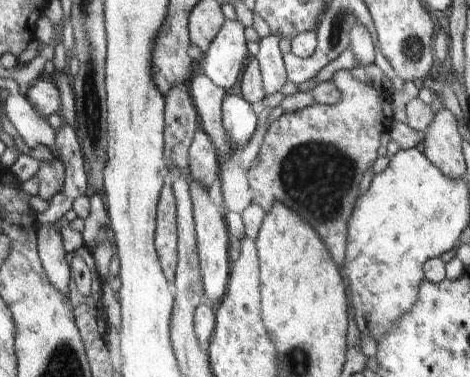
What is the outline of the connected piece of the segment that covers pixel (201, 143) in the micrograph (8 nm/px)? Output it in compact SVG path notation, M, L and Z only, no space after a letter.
M196 129L189 148L189 174L208 190L218 182L220 172L219 158L209 136L201 129Z

